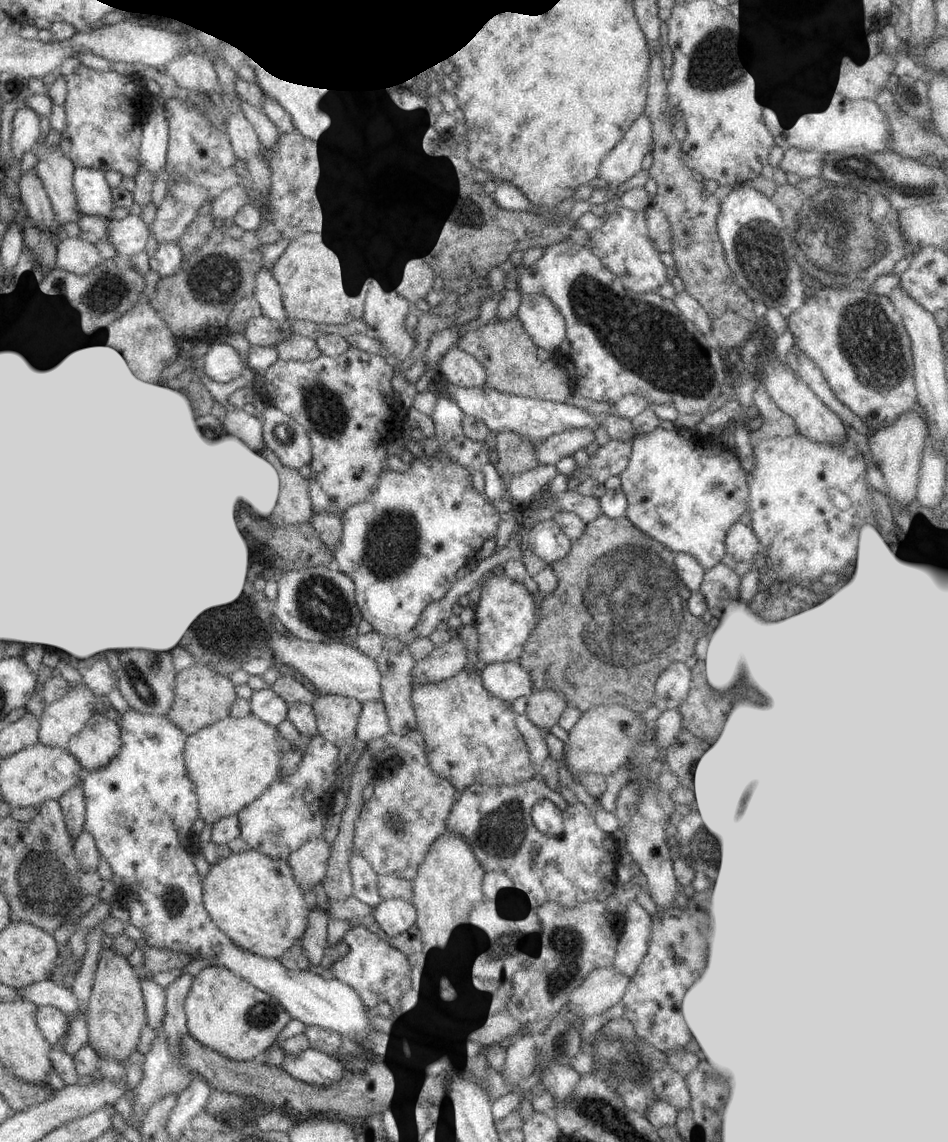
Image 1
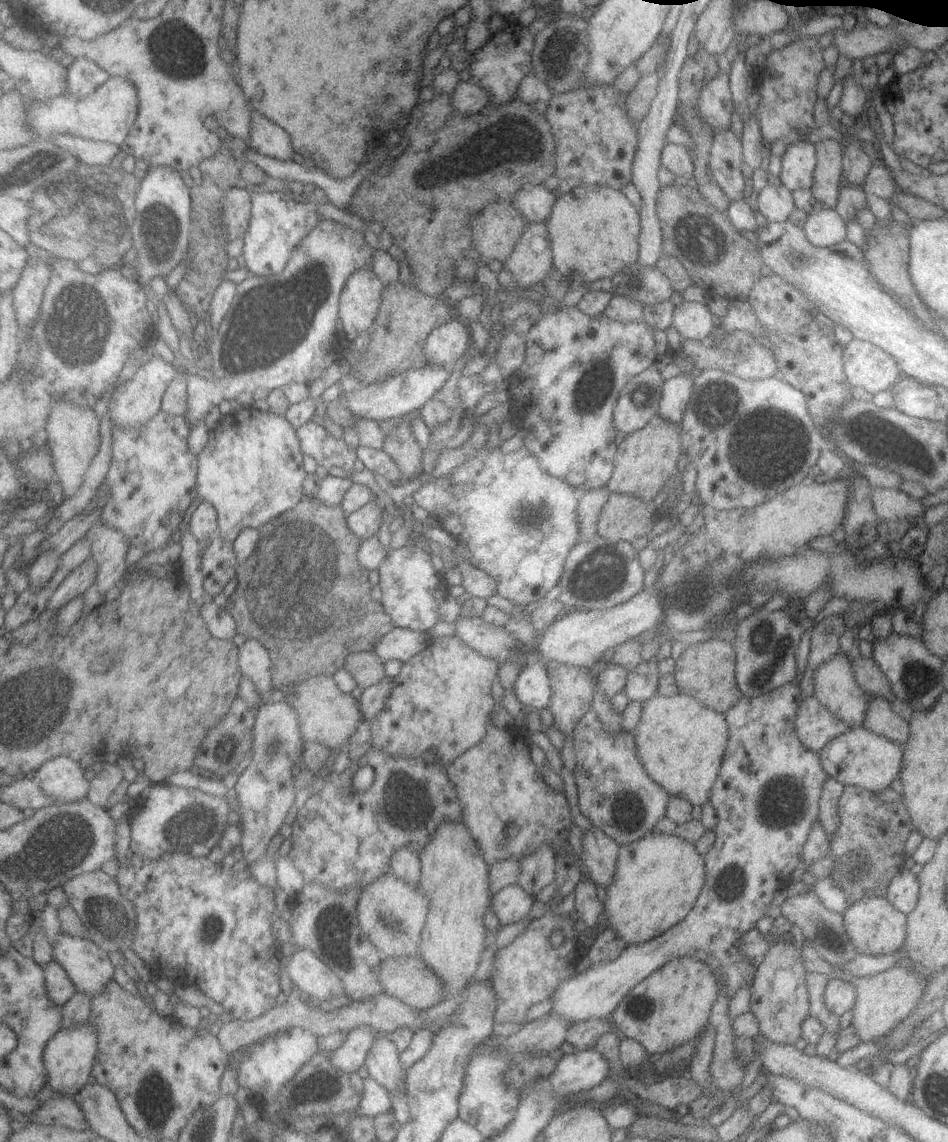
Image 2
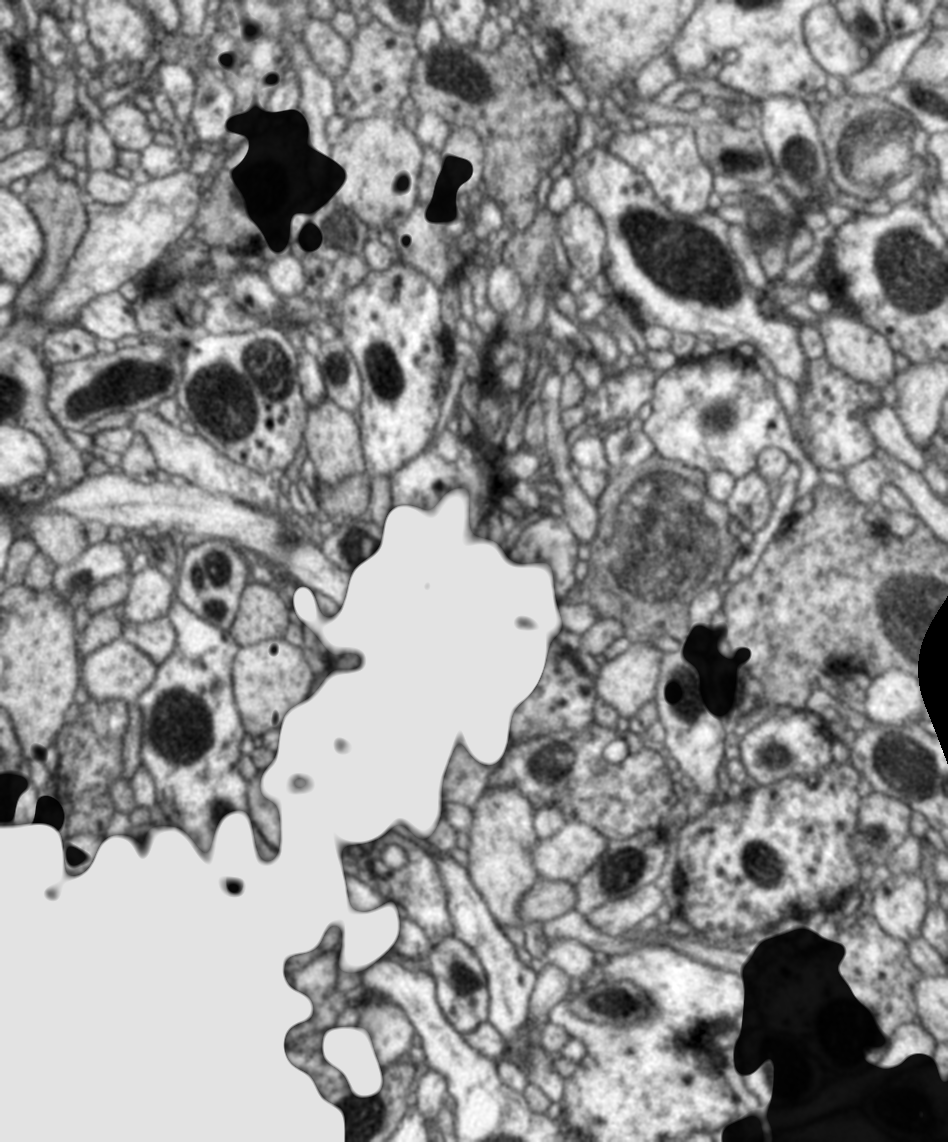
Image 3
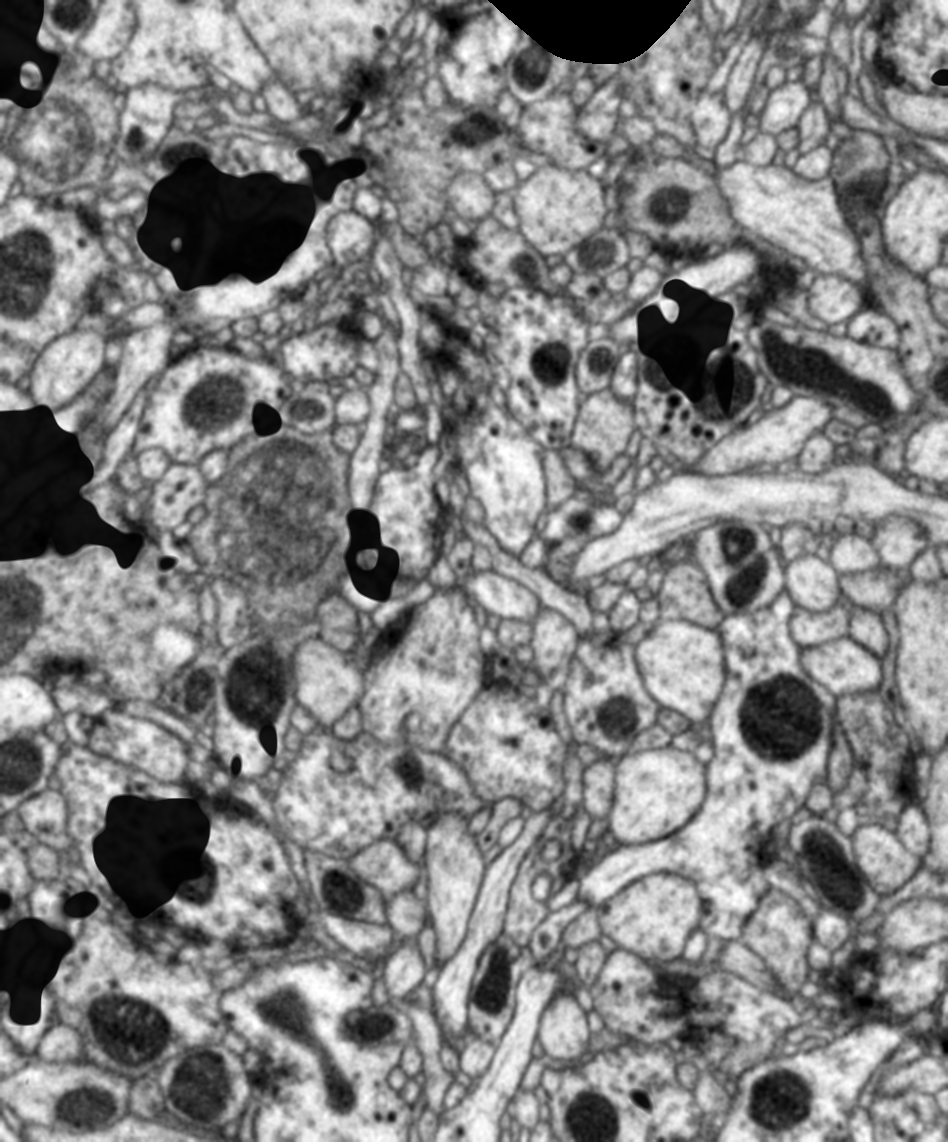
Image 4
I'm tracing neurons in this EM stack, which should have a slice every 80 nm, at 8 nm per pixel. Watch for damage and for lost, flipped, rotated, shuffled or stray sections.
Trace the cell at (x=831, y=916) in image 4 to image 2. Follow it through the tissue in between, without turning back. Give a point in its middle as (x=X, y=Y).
(x=839, y=996)

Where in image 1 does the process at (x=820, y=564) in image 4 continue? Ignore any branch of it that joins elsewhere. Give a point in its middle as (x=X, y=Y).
(x=62, y=719)

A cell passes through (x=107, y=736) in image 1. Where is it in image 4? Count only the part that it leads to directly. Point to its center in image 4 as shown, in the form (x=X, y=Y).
(x=806, y=629)

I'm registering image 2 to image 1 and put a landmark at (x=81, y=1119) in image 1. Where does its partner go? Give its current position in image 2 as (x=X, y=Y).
(x=813, y=1091)

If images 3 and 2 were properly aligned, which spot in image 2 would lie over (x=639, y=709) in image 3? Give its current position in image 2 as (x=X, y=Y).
(x=323, y=751)

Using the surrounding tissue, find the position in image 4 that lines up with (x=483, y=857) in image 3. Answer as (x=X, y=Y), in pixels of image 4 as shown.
(x=470, y=862)

